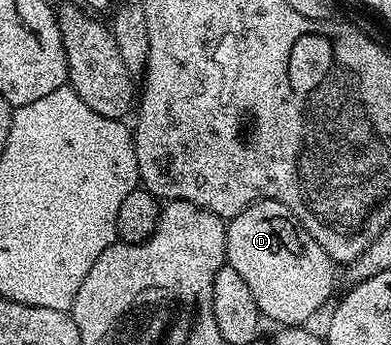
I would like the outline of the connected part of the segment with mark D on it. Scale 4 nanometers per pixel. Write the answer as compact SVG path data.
M261 199L227 222L226 261L232 269L236 269L236 273L240 273L240 277L244 277L252 297L256 297L258 310L269 322L271 319L278 323L274 325L296 327L309 324L309 319L329 301L334 291L334 260L324 253L324 249L320 249L320 245L316 245L288 205L280 205L280 201Z

